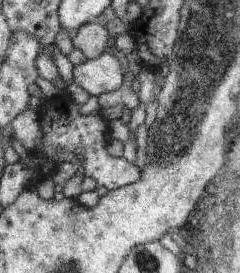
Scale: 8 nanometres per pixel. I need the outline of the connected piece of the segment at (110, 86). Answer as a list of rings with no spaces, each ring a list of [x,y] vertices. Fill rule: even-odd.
[[[108,50],[95,59],[87,59],[86,62],[74,66],[72,74],[73,80],[90,96],[100,96],[104,92],[118,90],[124,82],[118,59],[108,53]]]

